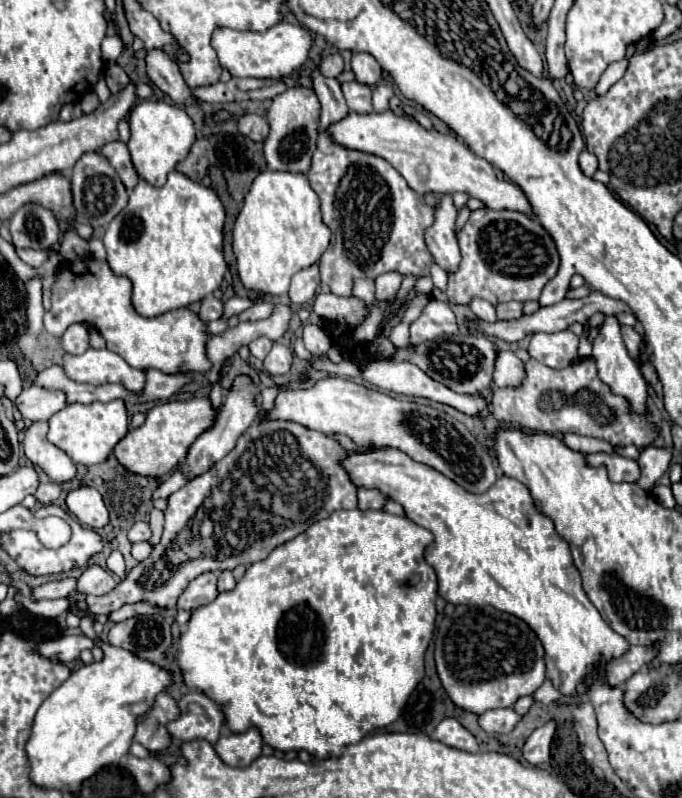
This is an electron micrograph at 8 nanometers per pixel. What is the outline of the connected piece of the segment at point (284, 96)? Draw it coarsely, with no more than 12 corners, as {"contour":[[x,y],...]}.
{"contour":[[307,86],[273,98],[265,158],[307,172],[319,100]]}

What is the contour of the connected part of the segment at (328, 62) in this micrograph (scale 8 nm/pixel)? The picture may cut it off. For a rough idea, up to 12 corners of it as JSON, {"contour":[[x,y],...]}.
{"contour":[[329,54],[321,60],[325,76],[339,76],[343,72],[343,58]]}

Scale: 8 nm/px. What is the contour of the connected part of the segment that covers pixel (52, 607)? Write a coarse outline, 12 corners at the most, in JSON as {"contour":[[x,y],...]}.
{"contour":[[19,592],[18,604],[39,616],[55,618],[75,606],[75,600],[34,600]]}

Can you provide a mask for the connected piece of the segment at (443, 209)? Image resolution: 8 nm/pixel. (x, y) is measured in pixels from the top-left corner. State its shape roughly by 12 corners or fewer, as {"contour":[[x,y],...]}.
{"contour":[[451,196],[435,206],[425,242],[435,262],[453,274],[461,252]]}

